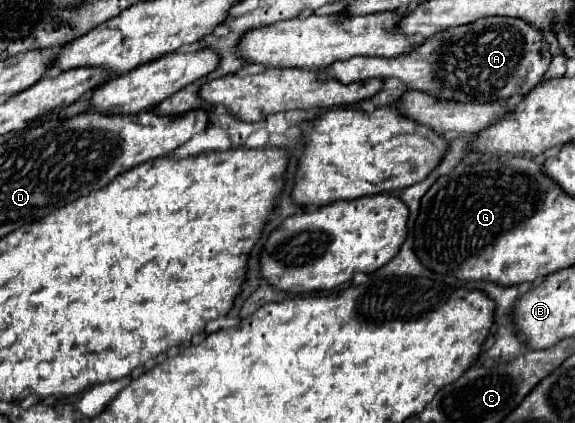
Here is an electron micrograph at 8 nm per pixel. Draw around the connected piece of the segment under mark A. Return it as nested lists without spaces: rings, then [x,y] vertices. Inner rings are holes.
[[[488,17],[464,27],[454,27],[426,39],[408,55],[400,57],[352,57],[348,61],[336,61],[320,79],[342,79],[342,83],[364,81],[372,77],[396,77],[418,91],[428,91],[438,99],[460,103],[492,103],[506,101],[512,95],[526,95],[544,81],[552,53],[544,35],[534,31],[522,19],[512,17]]]

